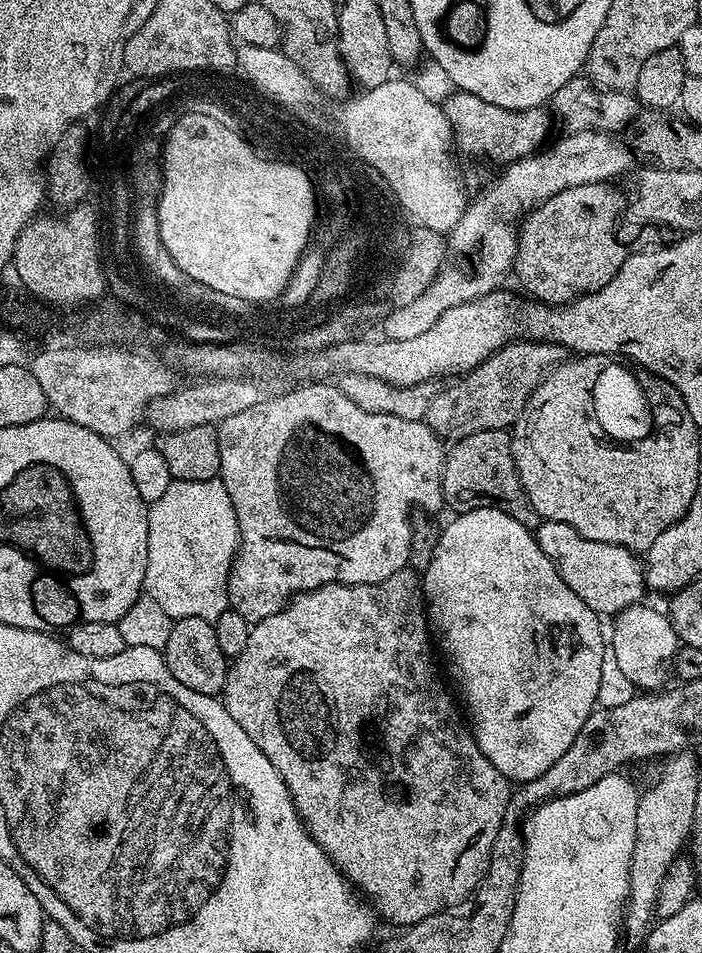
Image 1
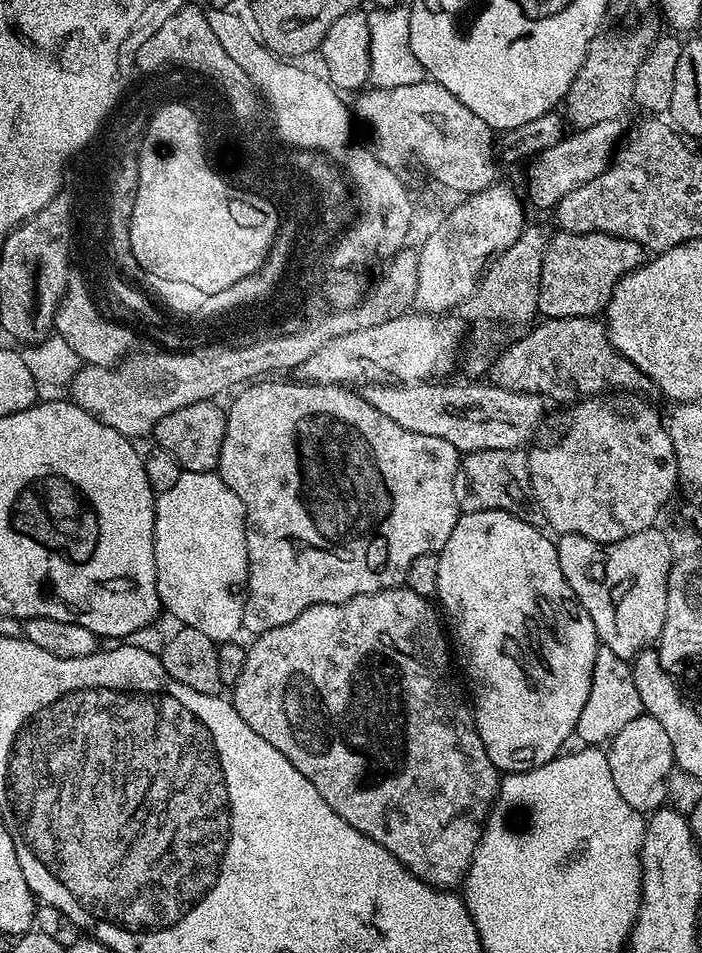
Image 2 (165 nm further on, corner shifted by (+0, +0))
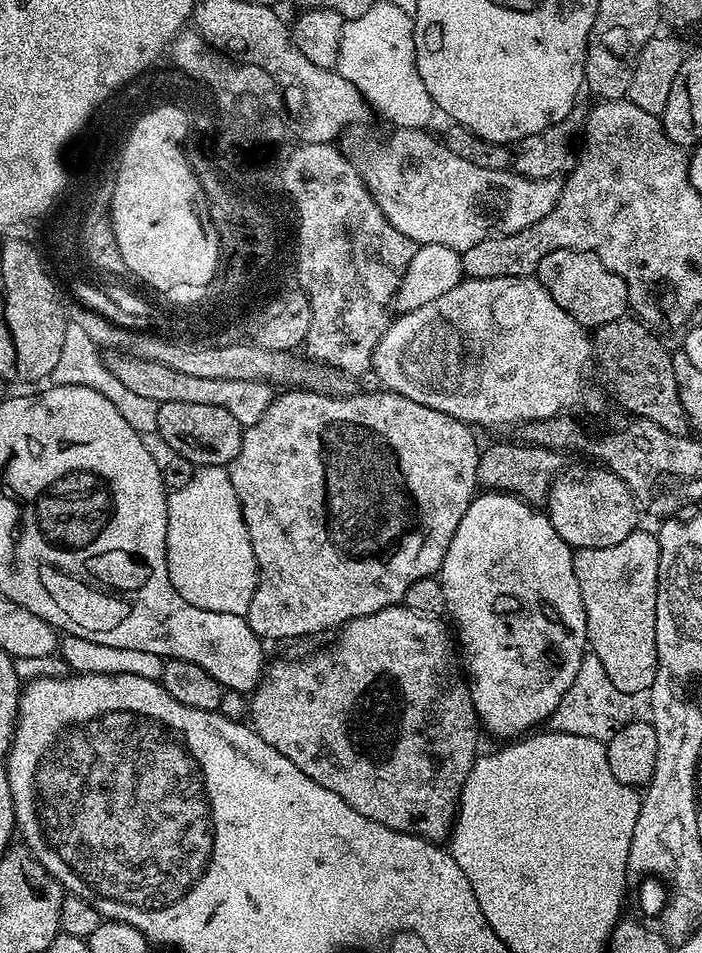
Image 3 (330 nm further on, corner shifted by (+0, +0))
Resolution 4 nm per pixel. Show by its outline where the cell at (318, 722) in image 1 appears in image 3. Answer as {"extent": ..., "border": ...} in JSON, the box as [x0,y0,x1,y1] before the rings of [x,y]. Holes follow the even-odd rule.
{"extent":[250,603,482,842],"border":[[[403,603],[391,604],[389,608],[378,610],[374,614],[366,614],[362,618],[354,618],[348,621],[335,633],[336,641],[329,646],[325,652],[316,652],[313,656],[308,656],[305,660],[280,660],[277,664],[269,663],[266,671],[261,675],[259,684],[252,689],[250,693],[250,724],[251,727],[259,734],[263,740],[270,746],[274,746],[274,750],[278,750],[278,754],[282,754],[286,758],[290,758],[290,762],[294,762],[294,766],[298,766],[298,770],[302,770],[302,774],[306,774],[318,786],[322,786],[326,790],[330,790],[334,794],[338,794],[338,798],[342,798],[342,802],[350,805],[358,814],[366,814],[366,818],[370,818],[374,822],[382,822],[382,826],[386,826],[392,830],[399,832],[409,832],[415,836],[425,836],[428,840],[435,840],[437,842],[444,842],[452,835],[452,826],[456,822],[456,810],[460,803],[460,791],[466,782],[466,778],[470,774],[470,770],[474,766],[478,755],[476,743],[480,740],[480,732],[482,733],[482,725],[476,714],[476,707],[472,701],[472,695],[468,689],[468,681],[465,673],[462,671],[461,661],[458,659],[458,648],[454,643],[454,636],[444,629],[443,619],[434,616],[423,616],[414,610],[404,607]]]}

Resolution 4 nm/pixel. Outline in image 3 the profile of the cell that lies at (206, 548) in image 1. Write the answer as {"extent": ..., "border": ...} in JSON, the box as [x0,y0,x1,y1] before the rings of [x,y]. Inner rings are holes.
{"extent":[167,466,259,614],"border":[[[224,466],[197,467],[180,488],[168,492],[167,570],[171,584],[186,602],[211,612],[239,612],[246,614],[256,593],[259,580],[257,562],[250,546],[244,515],[234,494],[234,486]]]}

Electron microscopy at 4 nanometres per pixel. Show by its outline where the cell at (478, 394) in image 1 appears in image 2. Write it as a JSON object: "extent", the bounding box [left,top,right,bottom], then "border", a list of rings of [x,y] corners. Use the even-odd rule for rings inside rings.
{"extent":[490,316,653,402],"border":[[[595,316],[553,320],[544,318],[511,343],[512,345],[501,356],[497,360],[495,357],[490,364],[490,380],[498,388],[505,388],[511,392],[529,392],[545,398],[553,396],[556,400],[568,400],[567,402],[575,401],[577,398],[600,398],[608,394],[604,392],[653,391],[651,378],[644,376],[642,370],[638,370],[638,366],[630,362],[630,358],[623,356],[612,345],[605,321]]]}

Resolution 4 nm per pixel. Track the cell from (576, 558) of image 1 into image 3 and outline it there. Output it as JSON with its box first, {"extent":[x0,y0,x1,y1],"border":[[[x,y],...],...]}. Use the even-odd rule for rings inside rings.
{"extent":[572,530,660,694],"border":[[[637,530],[630,533],[618,546],[601,548],[577,548],[572,553],[574,578],[578,578],[578,590],[582,594],[582,606],[586,610],[586,630],[590,652],[598,656],[606,675],[614,686],[629,694],[647,693],[656,677],[656,591],[658,590],[658,558],[660,547],[656,532]]]}

